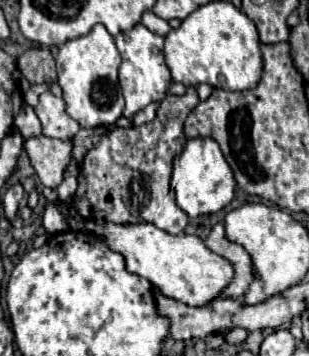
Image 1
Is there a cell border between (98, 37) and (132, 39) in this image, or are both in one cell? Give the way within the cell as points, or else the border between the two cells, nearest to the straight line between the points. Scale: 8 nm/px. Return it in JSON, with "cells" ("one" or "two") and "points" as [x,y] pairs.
{"cells":"two","points":[[114,37],[114,43],[117,45],[117,50],[121,53],[122,58],[122,62],[119,66],[118,71],[118,81],[125,101],[123,116]]}

